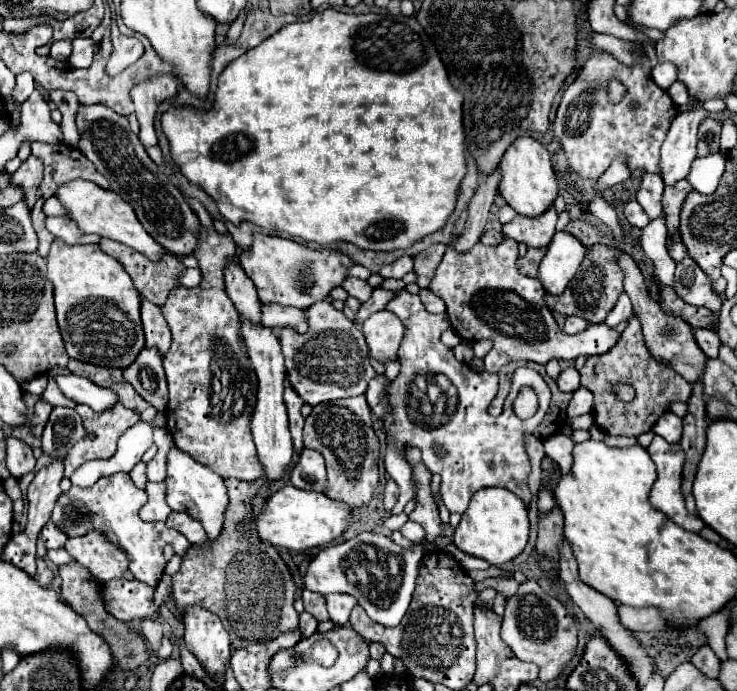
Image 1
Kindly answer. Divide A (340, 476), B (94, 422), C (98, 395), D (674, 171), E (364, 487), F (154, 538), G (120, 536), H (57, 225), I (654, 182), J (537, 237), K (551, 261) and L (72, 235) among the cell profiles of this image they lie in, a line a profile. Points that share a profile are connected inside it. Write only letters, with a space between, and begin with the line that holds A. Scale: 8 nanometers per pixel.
A E
B
C
D
F G
H L
I
J
K

